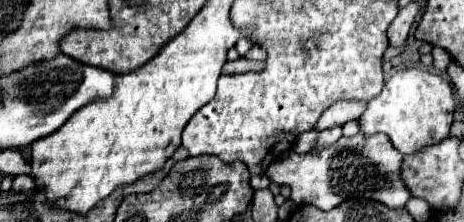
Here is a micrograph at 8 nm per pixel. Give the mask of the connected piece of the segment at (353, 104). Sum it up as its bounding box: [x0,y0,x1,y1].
[314,101,366,131]

